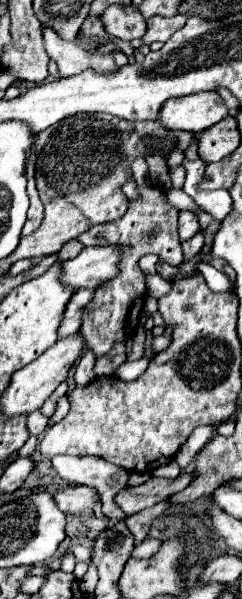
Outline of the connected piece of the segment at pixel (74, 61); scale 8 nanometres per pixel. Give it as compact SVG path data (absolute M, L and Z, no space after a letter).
M43 28L43 42L49 58L57 62L61 76L75 76L87 68L95 68L99 72L111 72L115 68L111 54L99 54L95 48L61 40L61 36L51 28Z

